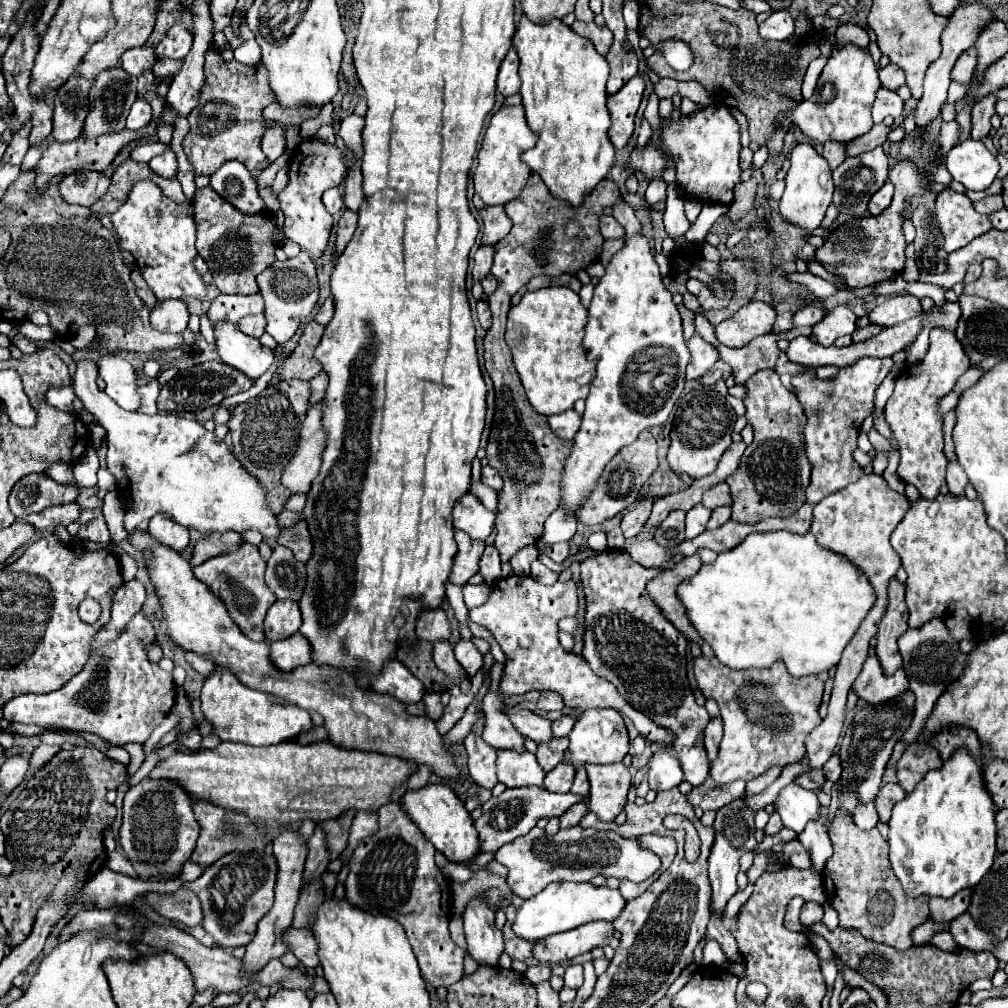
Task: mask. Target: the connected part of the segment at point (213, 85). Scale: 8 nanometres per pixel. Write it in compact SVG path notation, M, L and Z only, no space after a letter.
M210 48L206 52L204 76L206 84L200 92L200 104L188 114L190 132L182 142L194 172L210 176L226 160L238 160L246 164L252 174L260 172L270 164L260 150L262 136L266 132L262 110L276 102L276 96L268 84L266 66L262 62L254 66L246 66L236 60L222 62L218 50Z

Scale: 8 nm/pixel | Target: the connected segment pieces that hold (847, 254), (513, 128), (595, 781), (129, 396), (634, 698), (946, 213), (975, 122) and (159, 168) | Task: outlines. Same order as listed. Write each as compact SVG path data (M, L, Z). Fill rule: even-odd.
M902 160L894 168L894 198L892 204L880 214L880 216L864 216L864 218L854 218L844 224L840 224L834 232L830 232L824 238L824 244L816 250L816 260L832 274L838 274L844 278L844 282L852 288L864 288L876 282L892 280L896 278L904 264L904 234L902 234L902 222L904 222L904 208L906 200L912 198L918 190L924 190L928 186L928 174L932 168L920 170L912 160Z
M502 106L490 120L486 132L484 132L484 140L482 140L482 148L478 150L478 164L472 176L474 182L474 192L482 198L482 202L486 206L504 206L512 200L516 200L526 184L526 180L530 178L530 168L528 164L522 162L522 154L532 148L536 144L536 132L530 130L530 126L526 124L526 116L524 116L524 108L522 106Z
M624 764L584 766L590 780L590 810L604 822L612 822L626 806L626 796L632 786L630 772Z
M106 354L98 360L98 374L106 382L106 394L120 406L128 410L140 410L138 378L134 368L118 354Z
M606 550L598 556L586 558L580 562L582 570L582 588L586 596L586 632L584 632L584 660L608 682L612 682L618 692L628 700L638 712L646 714L650 720L660 724L662 728L670 730L674 734L674 750L684 770L684 780L692 786L698 786L708 776L708 758L704 748L704 728L710 720L704 706L698 706L694 700L694 692L690 688L688 676L686 676L686 644L684 636L660 616L660 610L650 604L650 600L644 596L644 586L650 578L654 578L660 570L656 568L644 568L638 562L632 560L632 556L626 550Z
M950 188L936 196L932 216L938 222L940 234L944 238L944 250L948 254L992 230L990 216L978 214L966 194L954 192Z
M996 94L984 96L984 100L972 106L972 138L982 140L990 132L990 118L996 114Z
M172 150L160 154L160 156L154 156L150 162L148 162L150 170L158 176L164 176L164 178L176 178L178 174L178 164L176 164L176 154Z

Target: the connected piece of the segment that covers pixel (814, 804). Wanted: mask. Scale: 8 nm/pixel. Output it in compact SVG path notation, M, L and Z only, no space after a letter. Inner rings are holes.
M792 782L780 790L774 808L780 814L782 824L800 834L804 826L818 816L820 802L812 790L804 790L796 782Z

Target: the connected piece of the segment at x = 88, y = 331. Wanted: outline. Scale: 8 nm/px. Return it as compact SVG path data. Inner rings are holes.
M82 326L80 330L78 330L78 334L72 338L72 346L76 348L76 350L82 350L82 348L86 348L90 342L92 342L92 338L94 338L94 328L92 326Z

